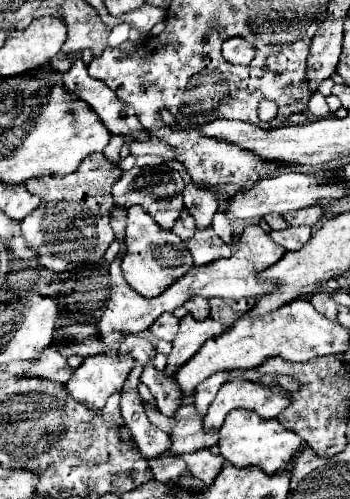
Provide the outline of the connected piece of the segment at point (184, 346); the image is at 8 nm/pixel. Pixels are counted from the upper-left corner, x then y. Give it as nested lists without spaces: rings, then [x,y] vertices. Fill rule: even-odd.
[[[190,314],[184,316],[180,320],[180,330],[172,342],[172,352],[168,356],[168,366],[164,370],[166,376],[174,378],[174,374],[178,372],[180,366],[184,366],[200,348],[206,340],[210,338],[216,338],[218,334],[222,334],[224,328],[222,324],[218,324],[216,320],[212,318],[206,318],[206,320],[194,320]]]

